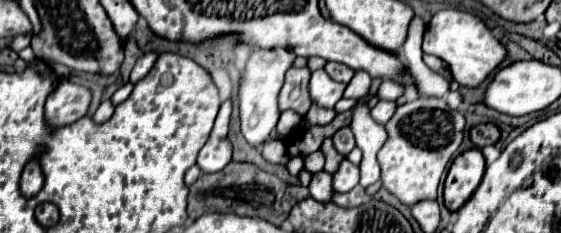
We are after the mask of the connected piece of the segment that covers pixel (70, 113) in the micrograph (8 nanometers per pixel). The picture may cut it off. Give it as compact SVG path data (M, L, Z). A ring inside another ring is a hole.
M61 80L57 90L47 98L45 116L51 126L73 124L87 114L91 104L91 90L83 84Z

